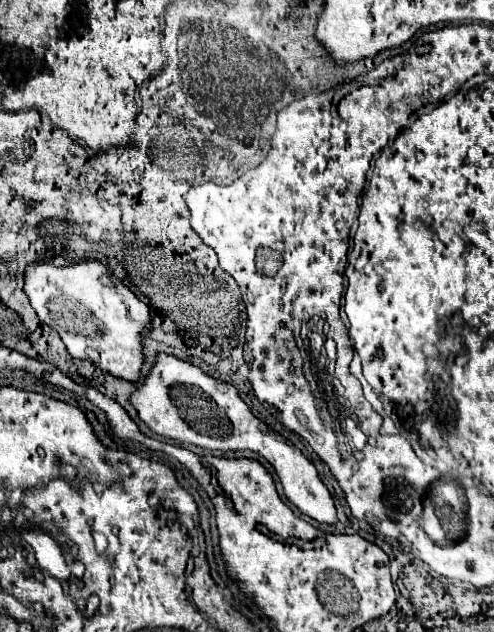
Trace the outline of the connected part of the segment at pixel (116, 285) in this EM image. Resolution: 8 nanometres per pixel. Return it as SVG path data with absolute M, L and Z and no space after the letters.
M88 260L56 268L46 262L32 262L24 272L24 294L38 318L54 328L68 354L90 360L112 376L134 382L142 366L142 330L150 328L150 308L120 282L104 264Z

